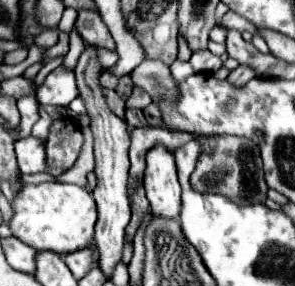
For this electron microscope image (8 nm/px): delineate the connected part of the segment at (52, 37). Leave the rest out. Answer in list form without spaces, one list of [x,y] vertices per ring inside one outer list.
[[[47,29],[47,31],[43,31],[43,33],[35,39],[35,45],[53,47],[57,41],[59,41],[59,29]]]

